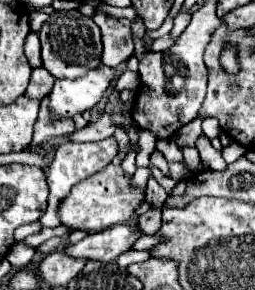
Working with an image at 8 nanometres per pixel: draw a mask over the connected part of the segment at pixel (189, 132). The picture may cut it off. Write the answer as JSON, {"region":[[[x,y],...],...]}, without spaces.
{"region":[[[196,119],[192,123],[188,123],[186,127],[182,127],[182,131],[178,133],[176,137],[176,143],[178,147],[194,147],[196,145],[196,139],[200,137],[200,123],[196,123]]]}

